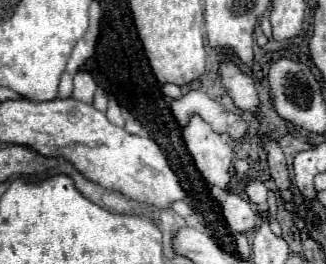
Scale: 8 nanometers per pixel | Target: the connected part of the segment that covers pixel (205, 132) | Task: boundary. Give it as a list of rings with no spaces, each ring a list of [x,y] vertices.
[[[191,117],[187,127],[183,127],[183,141],[207,185],[229,191],[235,157],[231,139],[215,133],[201,117]]]

